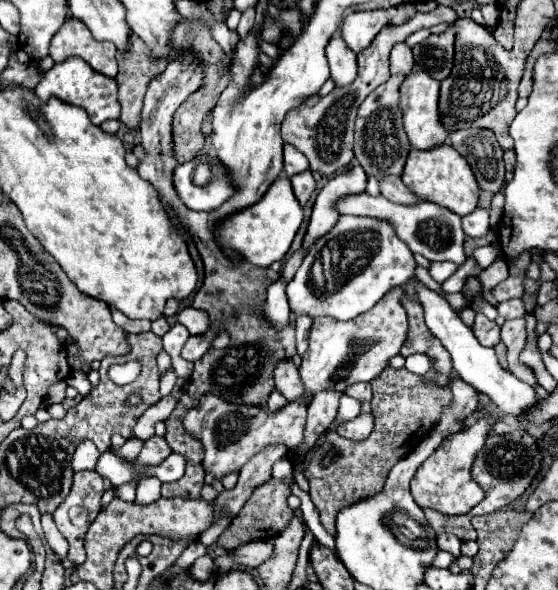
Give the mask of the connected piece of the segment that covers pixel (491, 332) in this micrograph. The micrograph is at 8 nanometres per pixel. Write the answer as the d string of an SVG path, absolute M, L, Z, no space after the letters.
M476 314L476 322L472 326L474 336L484 346L494 346L500 340L500 326L492 320L488 320L484 314Z

